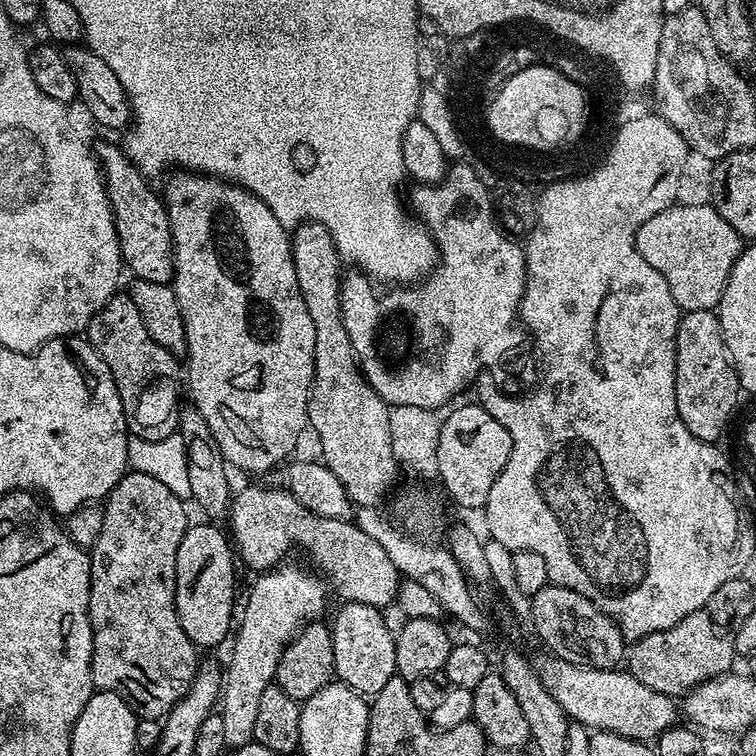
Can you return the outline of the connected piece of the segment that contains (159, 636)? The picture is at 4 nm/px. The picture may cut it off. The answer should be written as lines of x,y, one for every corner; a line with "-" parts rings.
129,470
124,473
124,477
116,483
114,490
108,493
103,501
102,532
90,549
92,569
90,570
88,617
92,627
92,687
102,692
118,694
118,698
122,698
122,702
126,702
137,717
145,720
160,720
167,716
169,710
184,697
186,690
190,690
190,682
194,682
194,674
198,667
198,649
190,642
190,638
186,638
186,630
182,630
182,622
178,622
176,613
178,546
182,546
182,538
188,533
190,527
190,519
188,520
188,512
184,509
184,504
185,501
181,497
170,494
170,489
162,486
162,482
157,482
155,478
150,478
150,474

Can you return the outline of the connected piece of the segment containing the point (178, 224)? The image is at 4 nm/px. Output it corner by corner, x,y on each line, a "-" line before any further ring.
176,170
167,177
168,185
162,188
162,199
168,209
168,221
172,231
172,279
170,287
178,298
178,306
182,310
184,323
184,343
186,345
186,384
192,395
191,403
206,418
206,426
210,426
210,434
220,447
220,453
233,469
241,468
244,472
268,472
275,464
283,465
293,455
298,434
309,425
308,399
314,378
314,318
310,318
310,310
306,310
306,302
302,298
302,290
298,286
298,274
294,270
292,242
289,229
274,218
274,212
258,198
255,192
232,184
229,180
219,180
217,176
206,176
199,172

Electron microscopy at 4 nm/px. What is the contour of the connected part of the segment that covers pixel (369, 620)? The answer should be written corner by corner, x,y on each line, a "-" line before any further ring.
353,600
341,603
336,617
330,620
334,642
335,679
350,686
365,698
376,695
396,675
396,637
384,621
385,613
374,606

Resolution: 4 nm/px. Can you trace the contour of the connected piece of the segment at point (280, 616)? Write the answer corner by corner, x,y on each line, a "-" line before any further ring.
277,566
257,575
260,577
253,582
252,589
248,592
244,617
241,620
239,617
238,627
231,641
232,653
228,656
228,668
226,664
222,672
222,691
218,701
218,714
224,724
229,749
253,743
254,721
258,715
262,693
273,687
278,662
286,646
301,632
305,624
319,621
328,604
330,592
319,575
311,576
300,568
284,567

